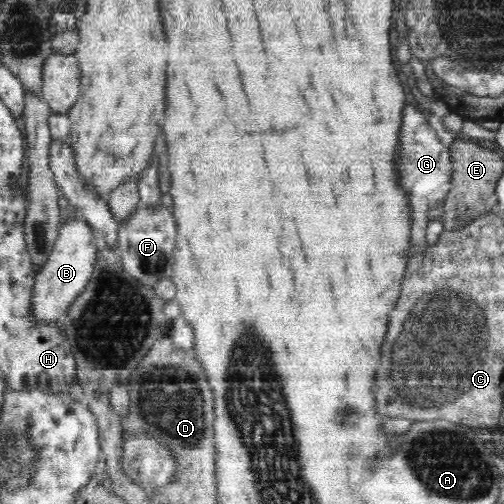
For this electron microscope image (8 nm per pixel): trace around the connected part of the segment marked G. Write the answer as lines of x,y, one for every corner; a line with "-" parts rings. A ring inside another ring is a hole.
407,104
404,108
404,180
408,180
408,188
412,188
411,208
411,244
416,244
418,250
428,251
426,244
426,226
432,218
438,218
443,202
449,191
452,176
452,163
449,148
446,147
432,128
432,120
420,111
420,104

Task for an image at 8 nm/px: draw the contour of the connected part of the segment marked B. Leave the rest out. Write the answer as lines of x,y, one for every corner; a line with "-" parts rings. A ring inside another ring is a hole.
68,220
59,228
59,235
48,260
37,271
32,286
32,319
37,324
59,323
66,316
67,308
80,296
91,279
97,258
96,238
92,226
82,220

